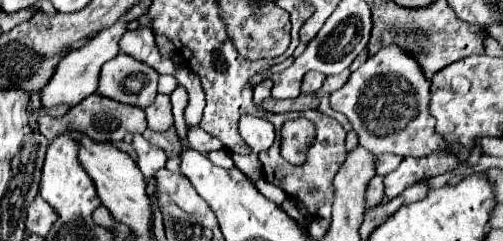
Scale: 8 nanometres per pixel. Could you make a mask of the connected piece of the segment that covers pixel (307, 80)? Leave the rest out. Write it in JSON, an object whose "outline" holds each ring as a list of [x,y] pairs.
{"outline":[[[310,71],[310,73],[304,75],[300,91],[302,91],[302,93],[316,93],[316,91],[322,87],[324,79],[326,79],[326,75],[322,75],[322,73],[318,73],[318,71]]]}

